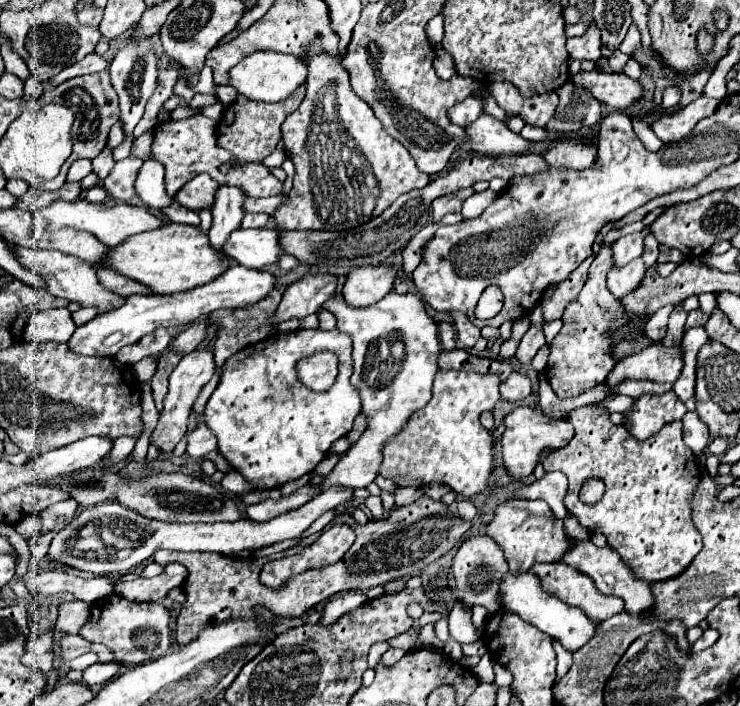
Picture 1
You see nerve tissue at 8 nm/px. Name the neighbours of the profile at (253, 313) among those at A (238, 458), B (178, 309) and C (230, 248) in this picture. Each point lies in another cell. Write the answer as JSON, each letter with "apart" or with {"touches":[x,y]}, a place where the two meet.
{"A":{"touches":[244,348]},"B":{"touches":[241,307]},"C":"apart"}

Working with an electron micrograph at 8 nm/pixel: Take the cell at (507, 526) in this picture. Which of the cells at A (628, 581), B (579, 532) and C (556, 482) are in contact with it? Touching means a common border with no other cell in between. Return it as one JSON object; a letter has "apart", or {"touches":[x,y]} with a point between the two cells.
{"A":{"touches":[566,551]},"B":{"touches":[564,530]},"C":{"touches":[544,502]}}

